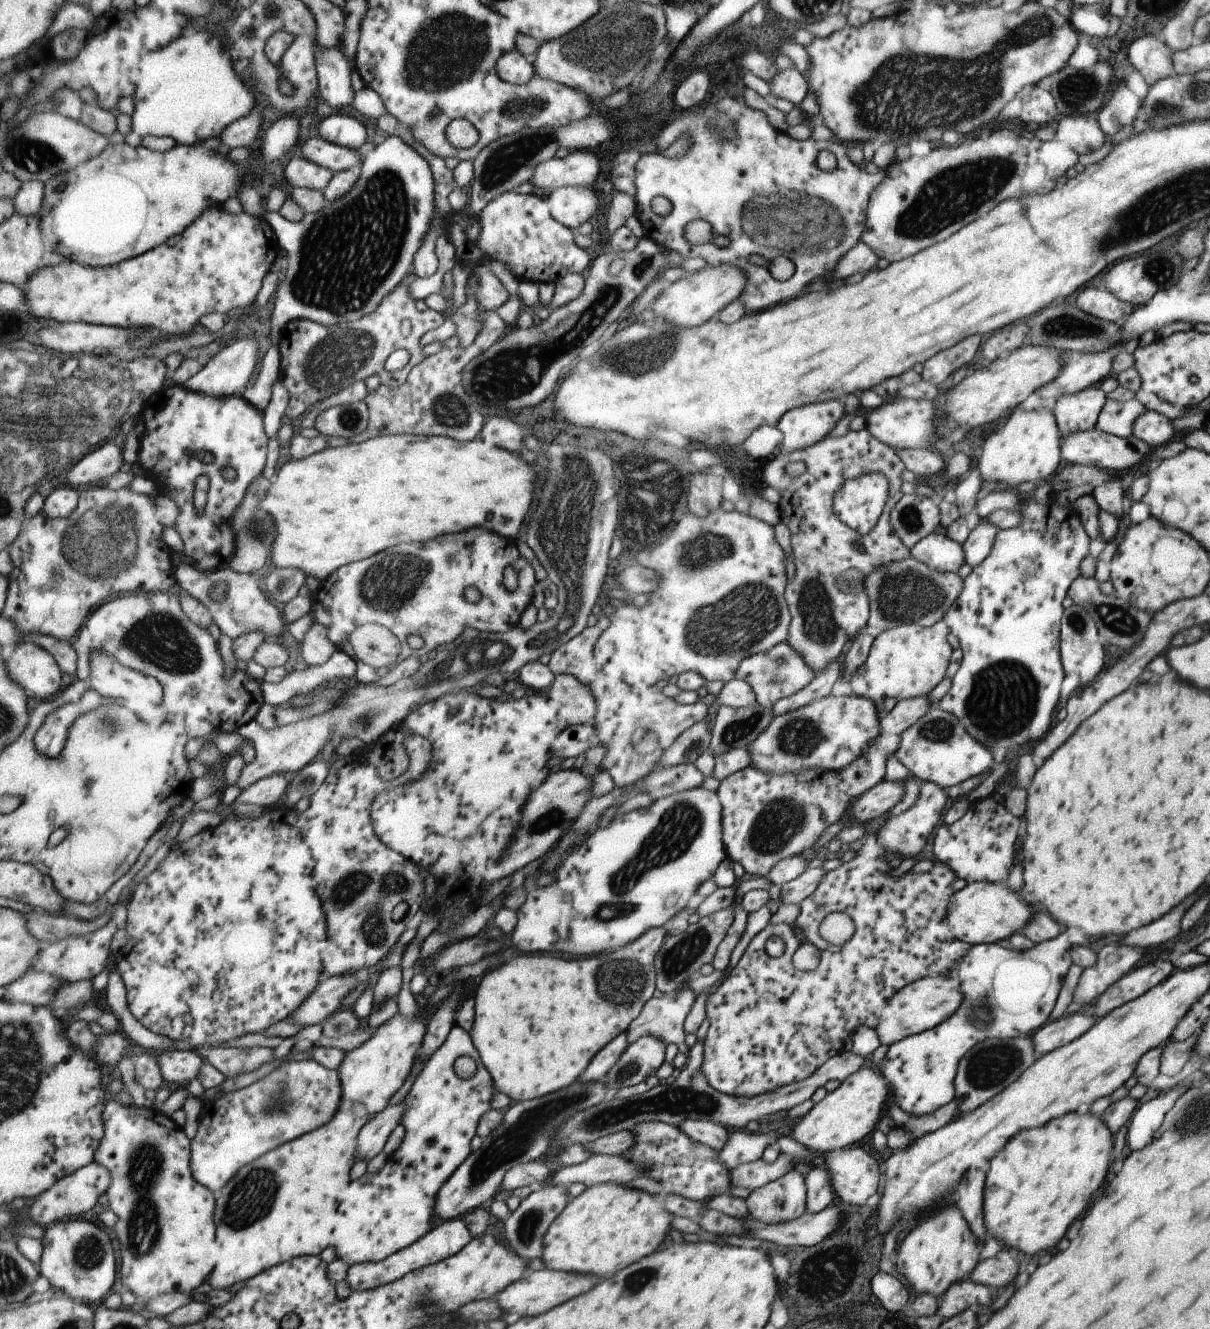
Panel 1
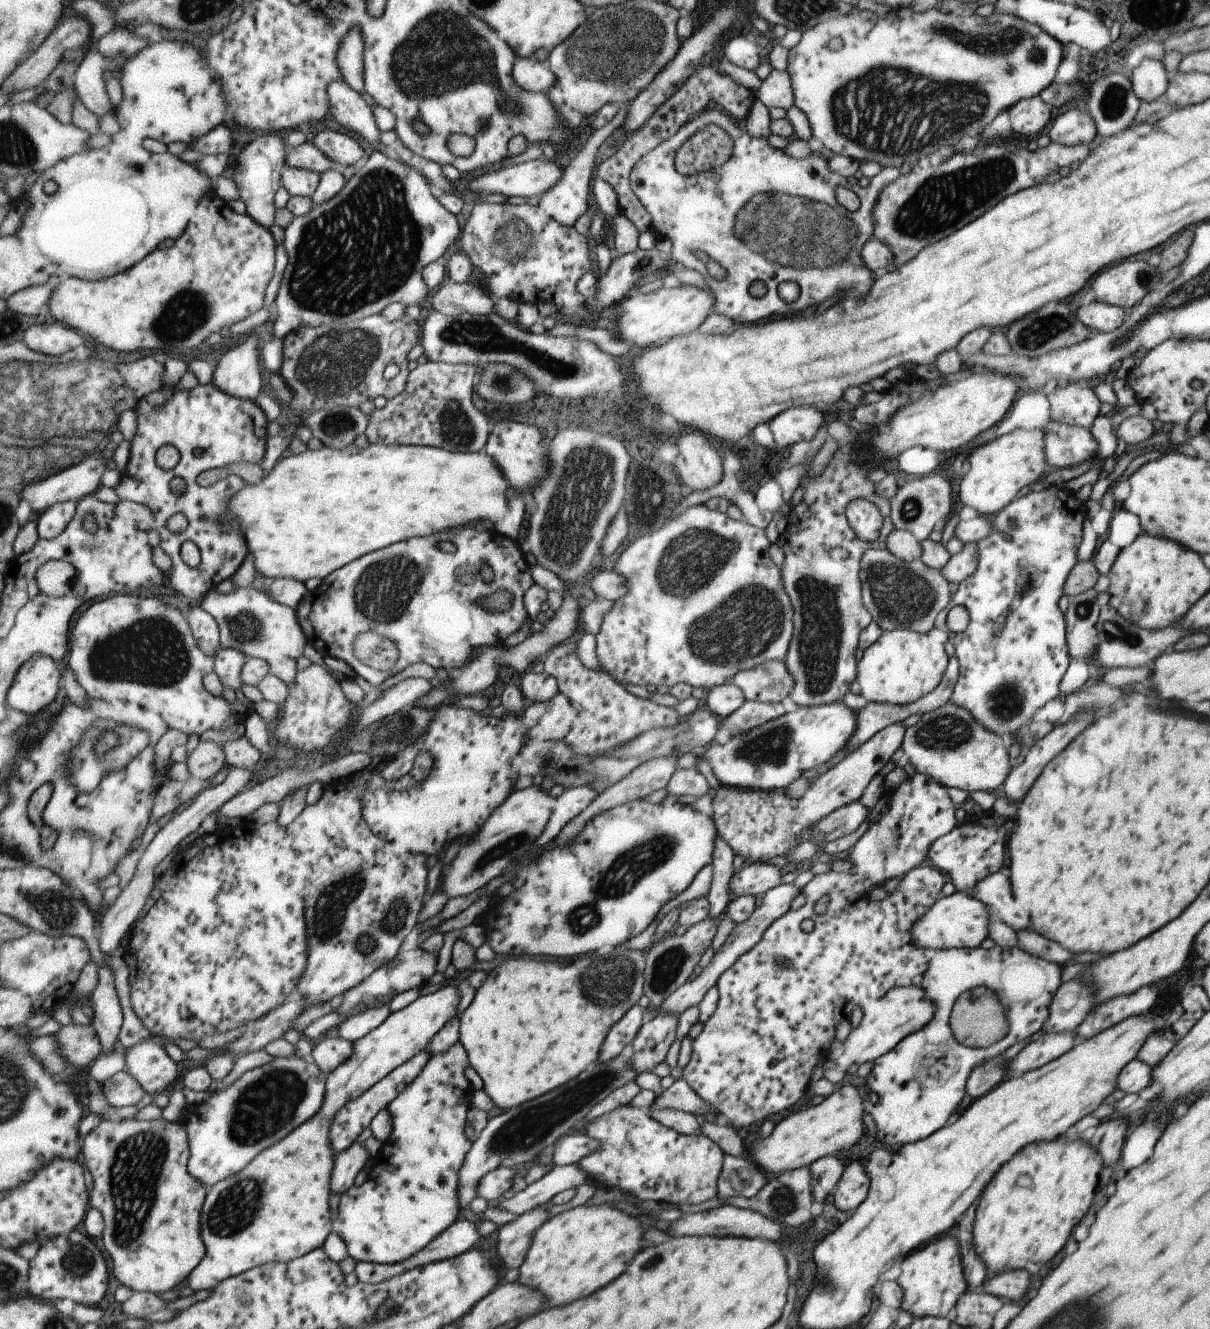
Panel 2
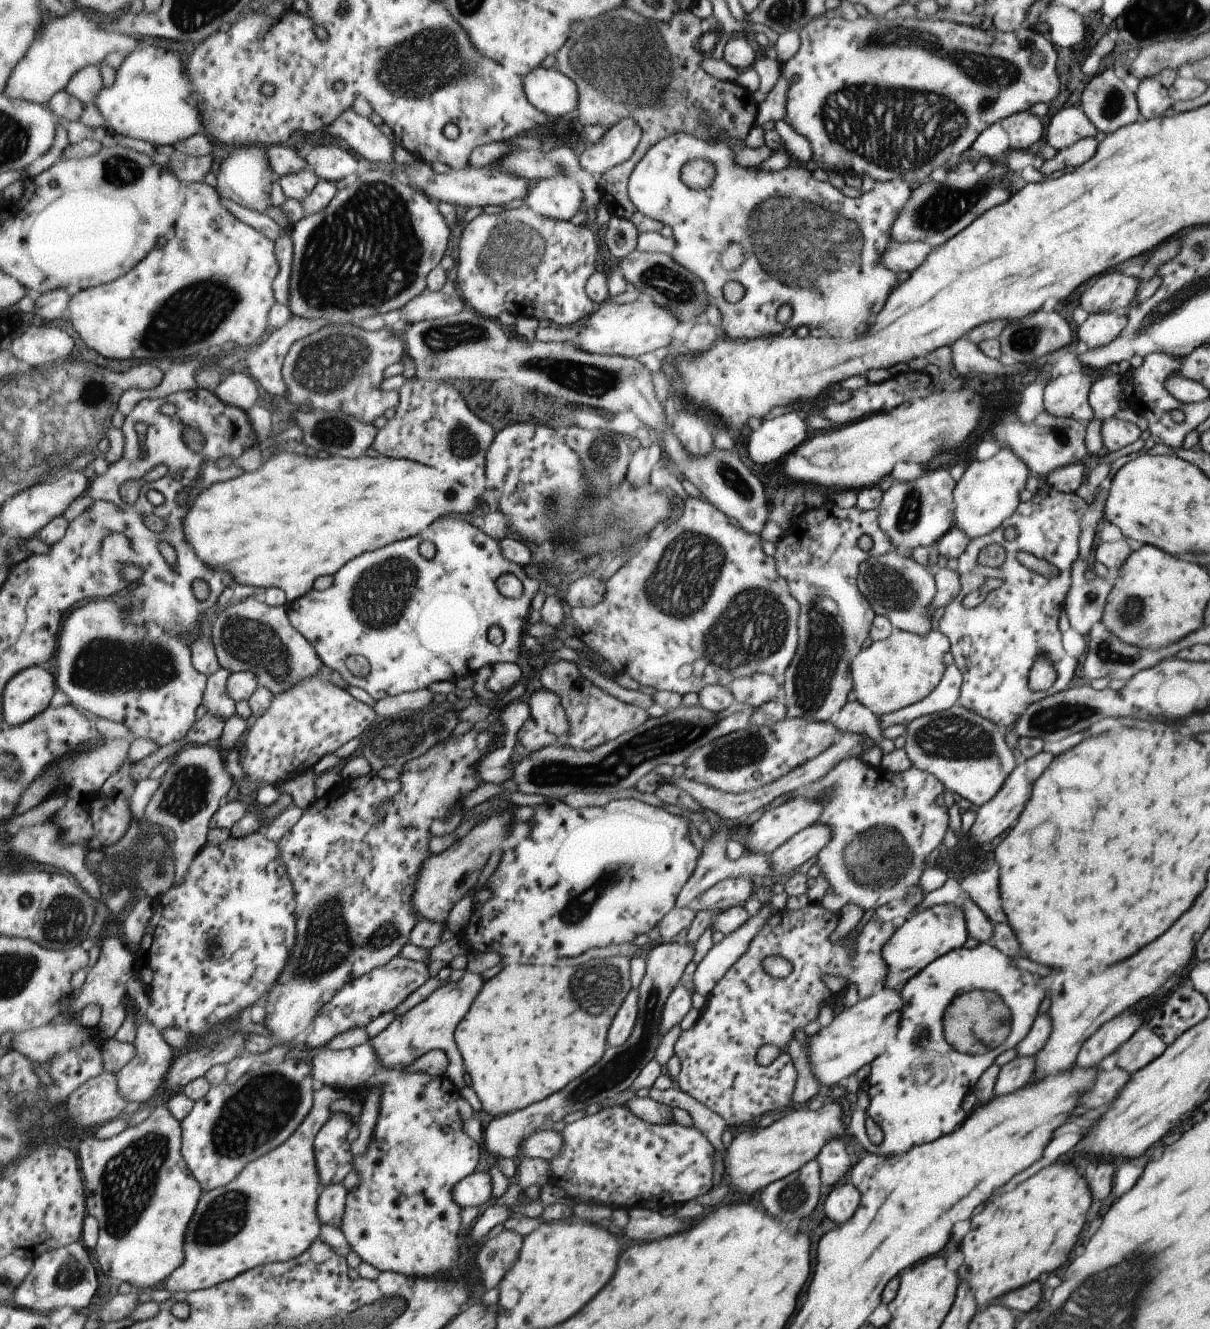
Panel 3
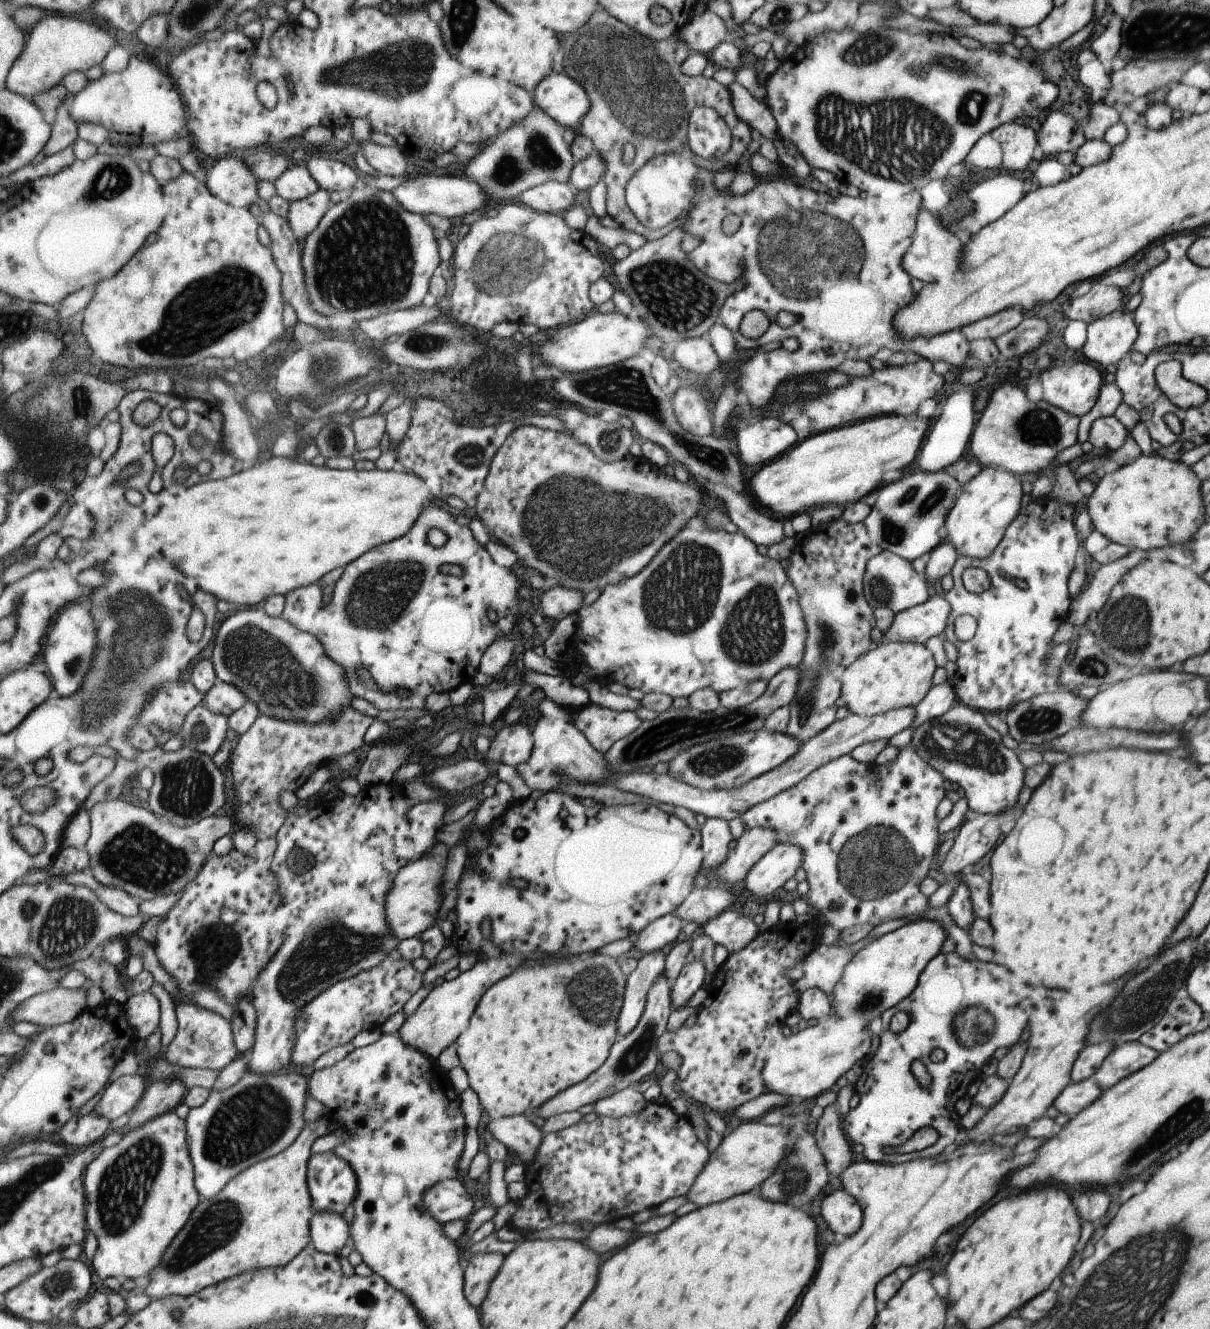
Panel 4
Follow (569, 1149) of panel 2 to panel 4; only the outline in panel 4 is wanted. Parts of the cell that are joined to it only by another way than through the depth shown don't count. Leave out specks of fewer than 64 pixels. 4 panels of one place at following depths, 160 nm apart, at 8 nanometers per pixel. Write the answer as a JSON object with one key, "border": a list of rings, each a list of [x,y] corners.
{"border":[[[525,1115],[491,1120],[488,1130],[507,1150],[515,1152],[525,1165],[539,1154],[545,1138],[543,1129]]]}

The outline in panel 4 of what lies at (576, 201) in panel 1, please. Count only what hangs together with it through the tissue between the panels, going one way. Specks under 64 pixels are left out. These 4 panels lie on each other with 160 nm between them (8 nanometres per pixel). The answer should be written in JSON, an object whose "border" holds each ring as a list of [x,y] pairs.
{"border":[[[553,180],[526,190],[519,199],[536,211],[564,216],[575,206],[576,193],[572,184]]]}

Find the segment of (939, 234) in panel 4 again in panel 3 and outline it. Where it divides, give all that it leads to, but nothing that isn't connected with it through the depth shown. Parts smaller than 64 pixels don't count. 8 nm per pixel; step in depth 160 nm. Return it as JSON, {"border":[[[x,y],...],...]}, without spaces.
{"border":[[[891,241],[887,243],[885,250],[882,252],[881,262],[891,272],[910,273],[923,258],[926,258],[929,251],[931,251],[930,246],[923,241],[912,243]]]}

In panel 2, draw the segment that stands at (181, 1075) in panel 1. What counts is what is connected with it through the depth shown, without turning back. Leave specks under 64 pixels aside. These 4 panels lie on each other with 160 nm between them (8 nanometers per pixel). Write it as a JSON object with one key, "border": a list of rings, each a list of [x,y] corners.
{"border":[[[149,1039],[128,1049],[126,1063],[128,1064],[127,1070],[138,1080],[138,1083],[143,1086],[150,1096],[155,1096],[163,1090],[167,1090],[177,1080],[177,1061],[169,1056],[160,1039]]]}

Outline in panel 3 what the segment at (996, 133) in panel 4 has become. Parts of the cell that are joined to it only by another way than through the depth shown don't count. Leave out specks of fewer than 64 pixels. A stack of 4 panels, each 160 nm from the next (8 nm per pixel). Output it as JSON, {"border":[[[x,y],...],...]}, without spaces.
{"border":[[[1028,110],[1011,113],[1002,118],[999,123],[1007,133],[1009,150],[1027,150],[1043,134],[1043,124],[1039,121],[1039,117],[1029,113]]]}

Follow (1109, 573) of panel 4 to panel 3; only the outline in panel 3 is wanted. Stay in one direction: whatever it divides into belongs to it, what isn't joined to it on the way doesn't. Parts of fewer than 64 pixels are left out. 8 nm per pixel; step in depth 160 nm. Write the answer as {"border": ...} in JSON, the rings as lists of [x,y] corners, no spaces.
{"border":[[[1075,559],[1072,562],[1071,584],[1062,606],[1069,626],[1075,628],[1084,638],[1089,634],[1091,627],[1102,619],[1106,596],[1112,587],[1111,579],[1108,578],[1096,577],[1092,581],[1086,581],[1086,566],[1085,559]]]}

